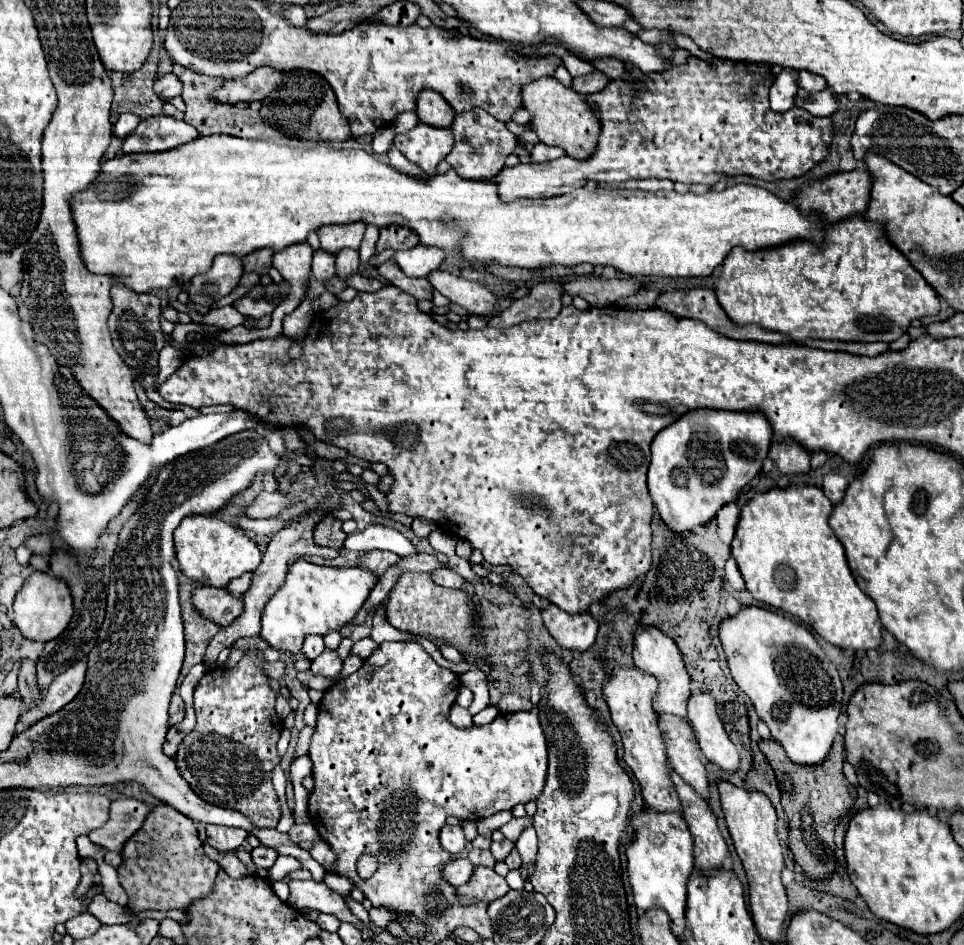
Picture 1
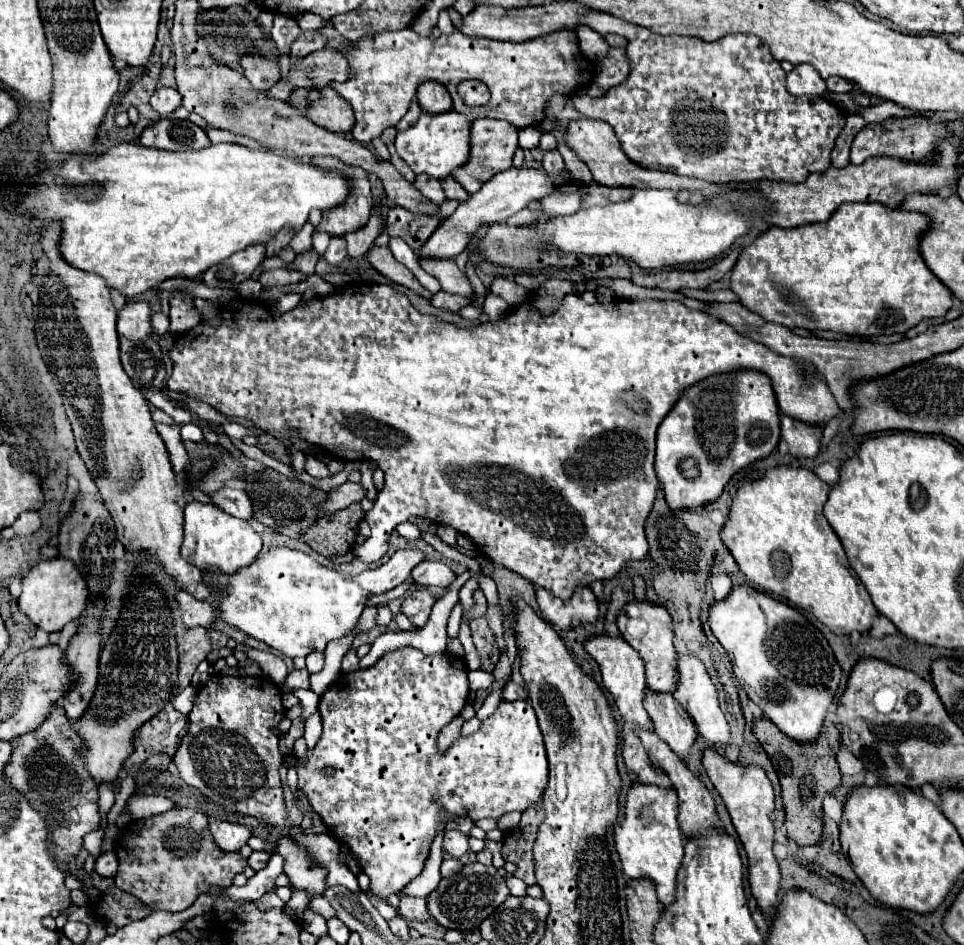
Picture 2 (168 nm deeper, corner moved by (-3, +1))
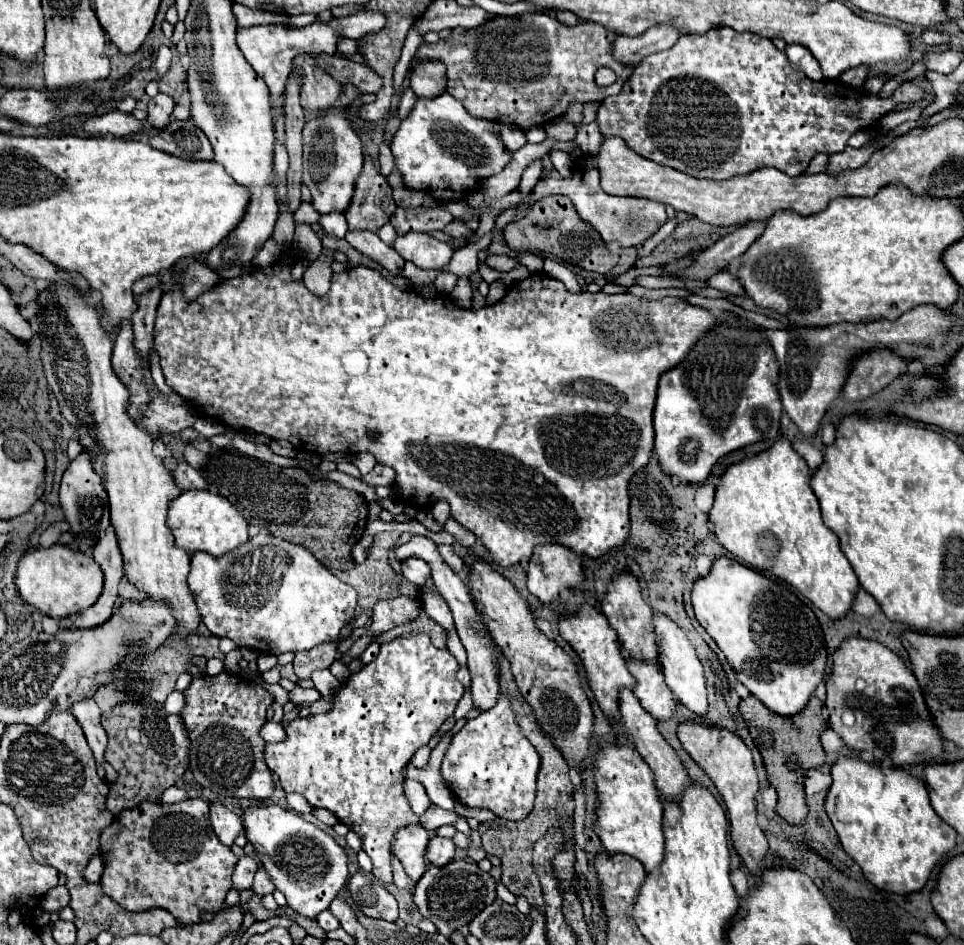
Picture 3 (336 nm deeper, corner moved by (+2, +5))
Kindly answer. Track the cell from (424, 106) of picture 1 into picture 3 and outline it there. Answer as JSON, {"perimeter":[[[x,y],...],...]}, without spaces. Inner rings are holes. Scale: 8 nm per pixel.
{"perimeter":[[[421,61],[411,71],[411,89],[417,97],[433,99],[437,95],[443,95],[447,87],[445,67],[439,61]]]}

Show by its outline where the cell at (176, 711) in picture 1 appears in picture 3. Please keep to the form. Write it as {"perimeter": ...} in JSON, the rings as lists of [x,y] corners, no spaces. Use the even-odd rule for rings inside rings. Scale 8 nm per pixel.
{"perimeter":[[[147,699],[143,703],[115,705],[109,713],[101,717],[101,725],[109,737],[105,759],[119,773],[107,797],[107,809],[113,815],[119,815],[123,809],[137,807],[141,803],[157,803],[163,791],[175,785],[175,781],[189,765],[189,737],[183,719],[179,715],[167,713],[163,703],[153,703],[151,699]],[[129,727],[139,729],[139,743],[127,739]]]}

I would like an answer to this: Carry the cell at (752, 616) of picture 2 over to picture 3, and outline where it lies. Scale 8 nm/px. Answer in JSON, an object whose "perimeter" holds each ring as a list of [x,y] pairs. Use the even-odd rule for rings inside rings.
{"perimeter":[[[719,557],[711,573],[695,581],[691,597],[699,625],[725,653],[727,663],[751,695],[783,717],[793,717],[805,709],[827,669],[823,631],[805,601],[789,587],[729,557]]]}

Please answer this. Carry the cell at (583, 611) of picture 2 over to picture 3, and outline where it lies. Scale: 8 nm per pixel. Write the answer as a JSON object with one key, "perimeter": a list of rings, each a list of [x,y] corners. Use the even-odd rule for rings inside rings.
{"perimeter":[[[563,545],[535,547],[527,575],[529,591],[543,605],[555,603],[563,587],[579,589],[583,585],[581,559]]]}

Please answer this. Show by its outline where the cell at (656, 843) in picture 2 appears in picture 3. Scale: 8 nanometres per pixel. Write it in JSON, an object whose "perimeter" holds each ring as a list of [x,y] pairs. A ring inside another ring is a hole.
{"perimeter":[[[603,745],[597,755],[595,785],[599,791],[595,833],[611,855],[631,855],[639,859],[647,873],[657,871],[665,857],[663,803],[659,799],[653,771],[637,751],[625,745]]]}

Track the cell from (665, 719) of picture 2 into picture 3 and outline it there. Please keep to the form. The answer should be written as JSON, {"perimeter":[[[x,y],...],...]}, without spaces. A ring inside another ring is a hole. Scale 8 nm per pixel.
{"perimeter":[[[629,659],[629,671],[637,681],[637,687],[633,689],[635,697],[643,705],[647,713],[653,715],[655,721],[667,721],[673,717],[677,701],[671,693],[671,689],[663,681],[663,673],[659,665],[653,663],[643,663],[637,659]]]}

